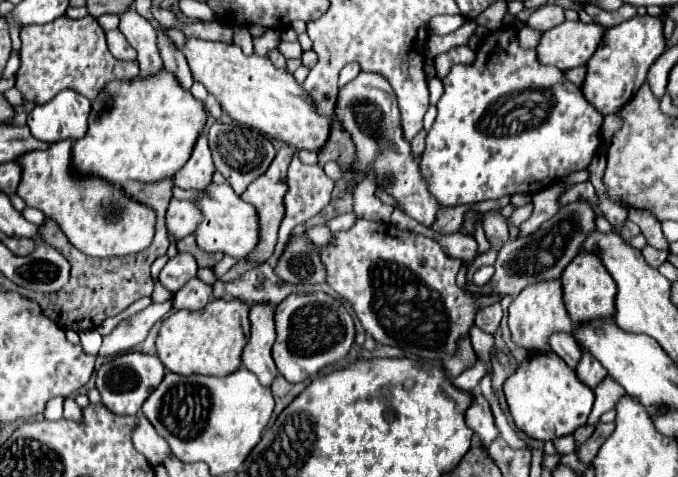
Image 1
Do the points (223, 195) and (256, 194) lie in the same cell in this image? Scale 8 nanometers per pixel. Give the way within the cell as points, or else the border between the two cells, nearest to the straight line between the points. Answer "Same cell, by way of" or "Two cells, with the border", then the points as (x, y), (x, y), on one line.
Two cells, with the border (240, 196), (246, 203), (251, 203), (256, 208), (260, 226), (259, 243), (247, 258)

